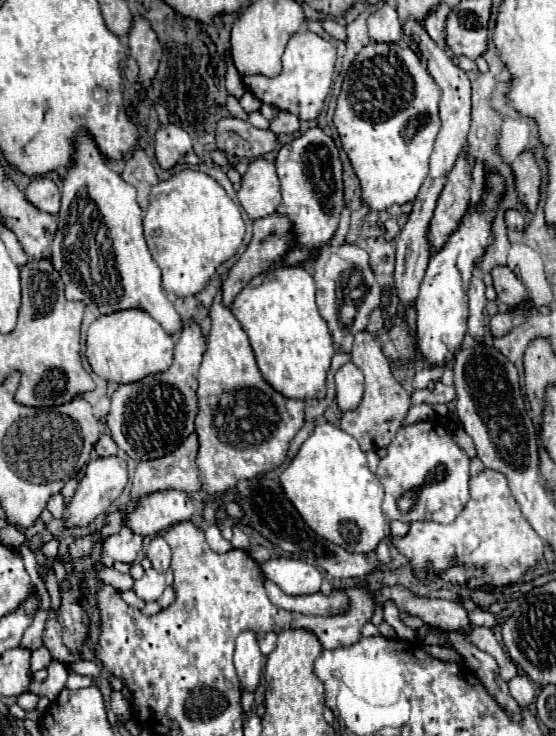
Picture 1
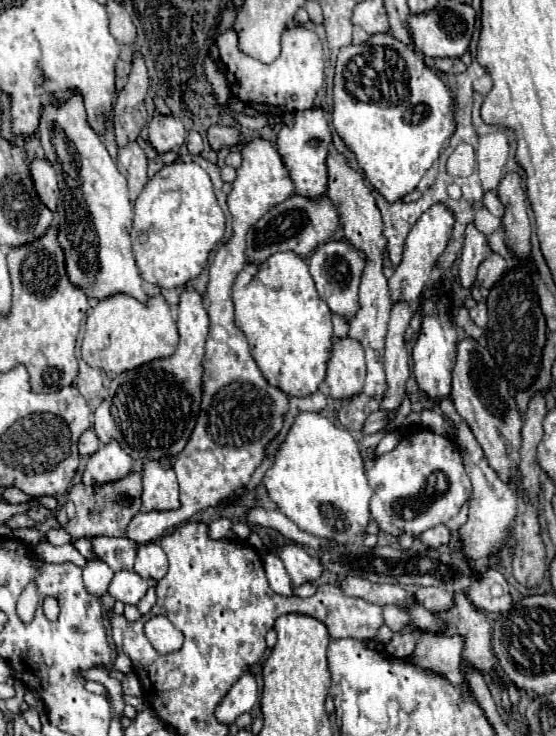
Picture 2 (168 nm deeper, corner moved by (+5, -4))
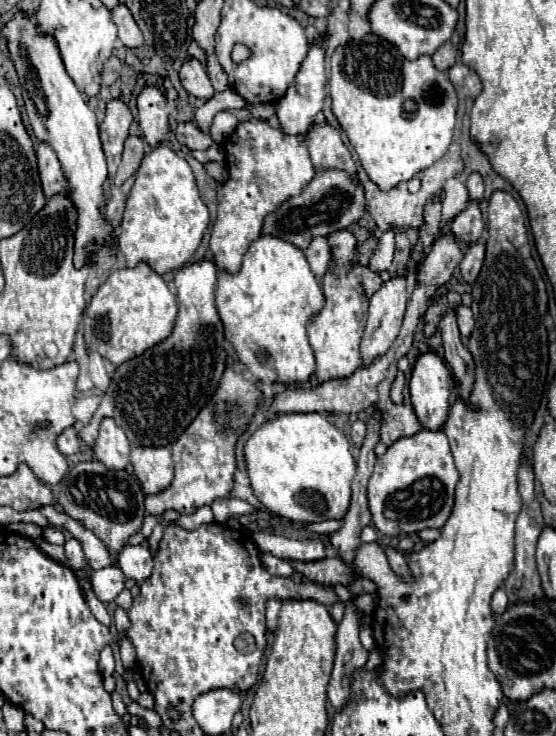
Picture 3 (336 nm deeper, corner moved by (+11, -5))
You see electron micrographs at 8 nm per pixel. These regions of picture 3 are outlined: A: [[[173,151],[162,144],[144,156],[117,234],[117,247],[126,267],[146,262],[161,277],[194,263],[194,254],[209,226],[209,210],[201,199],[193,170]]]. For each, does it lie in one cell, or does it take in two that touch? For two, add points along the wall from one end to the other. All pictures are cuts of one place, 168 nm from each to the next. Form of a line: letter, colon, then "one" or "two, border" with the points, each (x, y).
A: one

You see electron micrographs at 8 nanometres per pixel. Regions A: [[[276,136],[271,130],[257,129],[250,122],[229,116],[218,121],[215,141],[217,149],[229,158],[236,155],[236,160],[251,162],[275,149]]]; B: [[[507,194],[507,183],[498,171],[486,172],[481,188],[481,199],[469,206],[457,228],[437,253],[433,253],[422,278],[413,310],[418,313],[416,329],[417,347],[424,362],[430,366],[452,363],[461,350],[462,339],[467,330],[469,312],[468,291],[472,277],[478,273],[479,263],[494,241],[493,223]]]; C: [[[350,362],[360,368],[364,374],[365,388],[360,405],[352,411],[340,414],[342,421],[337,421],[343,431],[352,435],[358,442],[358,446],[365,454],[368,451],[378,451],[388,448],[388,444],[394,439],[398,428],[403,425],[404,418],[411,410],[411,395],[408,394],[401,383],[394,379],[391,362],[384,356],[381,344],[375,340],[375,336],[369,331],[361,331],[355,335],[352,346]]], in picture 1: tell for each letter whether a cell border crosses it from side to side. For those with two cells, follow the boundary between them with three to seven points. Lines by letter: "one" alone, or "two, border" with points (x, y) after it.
A: one
B: one
C: one

